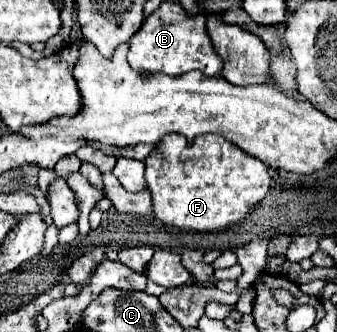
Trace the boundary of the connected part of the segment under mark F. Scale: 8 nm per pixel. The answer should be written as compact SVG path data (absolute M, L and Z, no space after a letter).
M168 134L146 158L146 182L148 190L152 192L154 214L164 224L194 232L214 232L234 222L240 222L250 212L250 208L254 208L266 196L272 178L268 168L258 158L246 154L222 136L206 134L198 136L194 142L188 142L180 134Z

